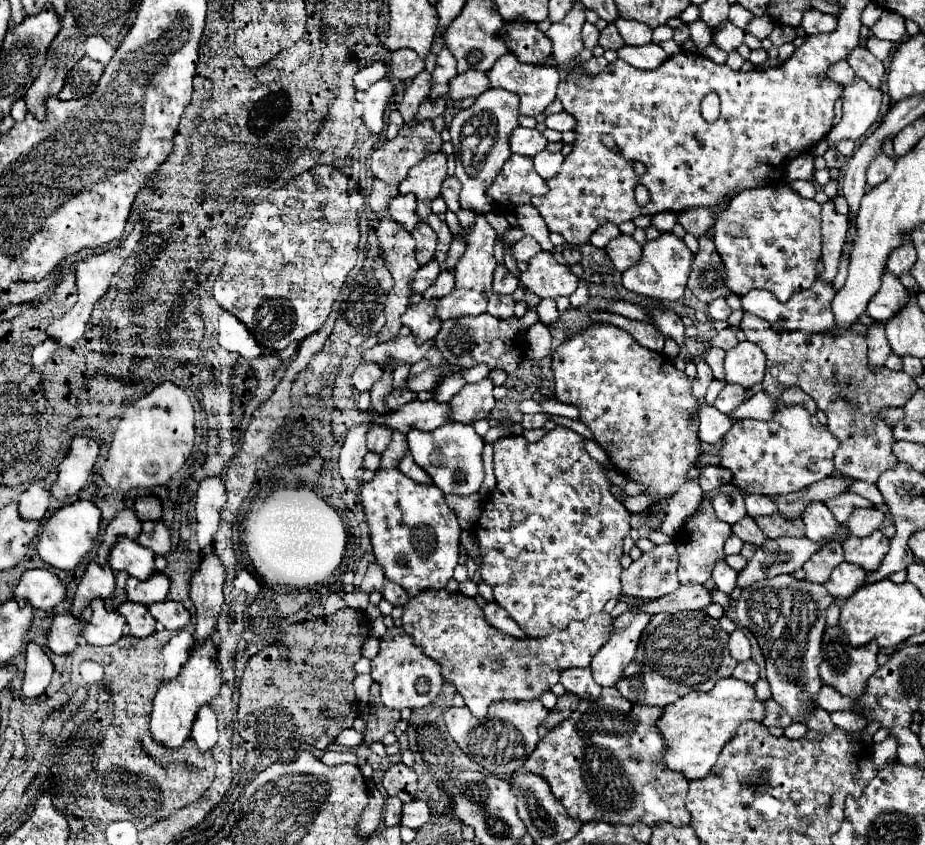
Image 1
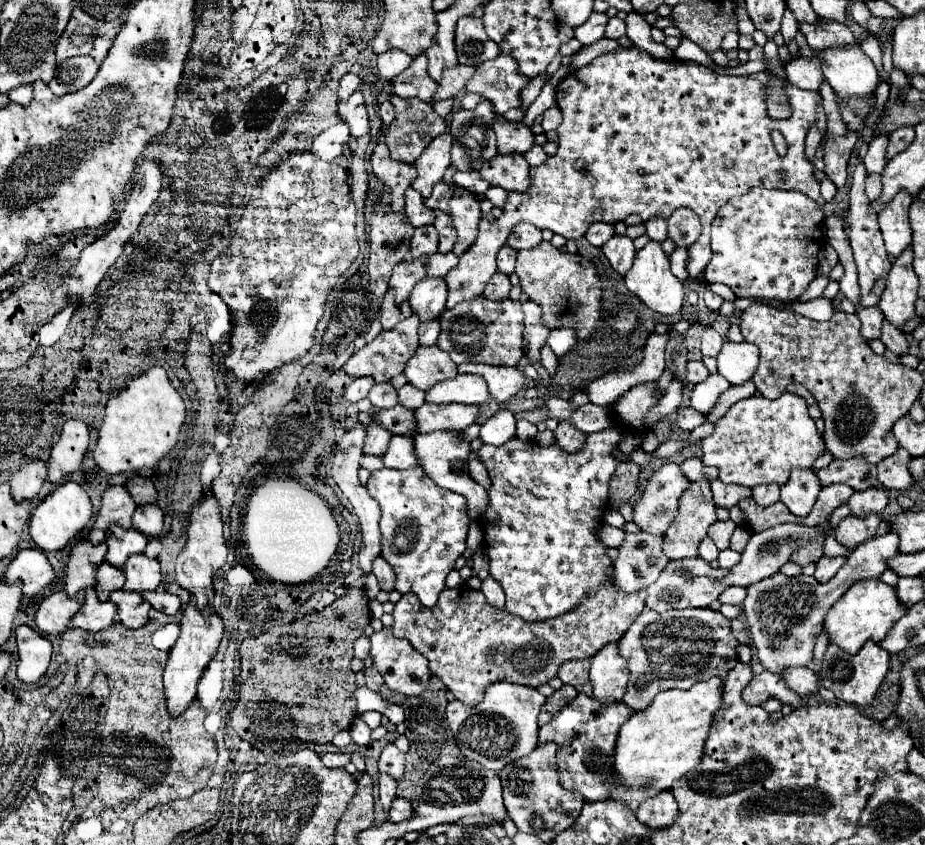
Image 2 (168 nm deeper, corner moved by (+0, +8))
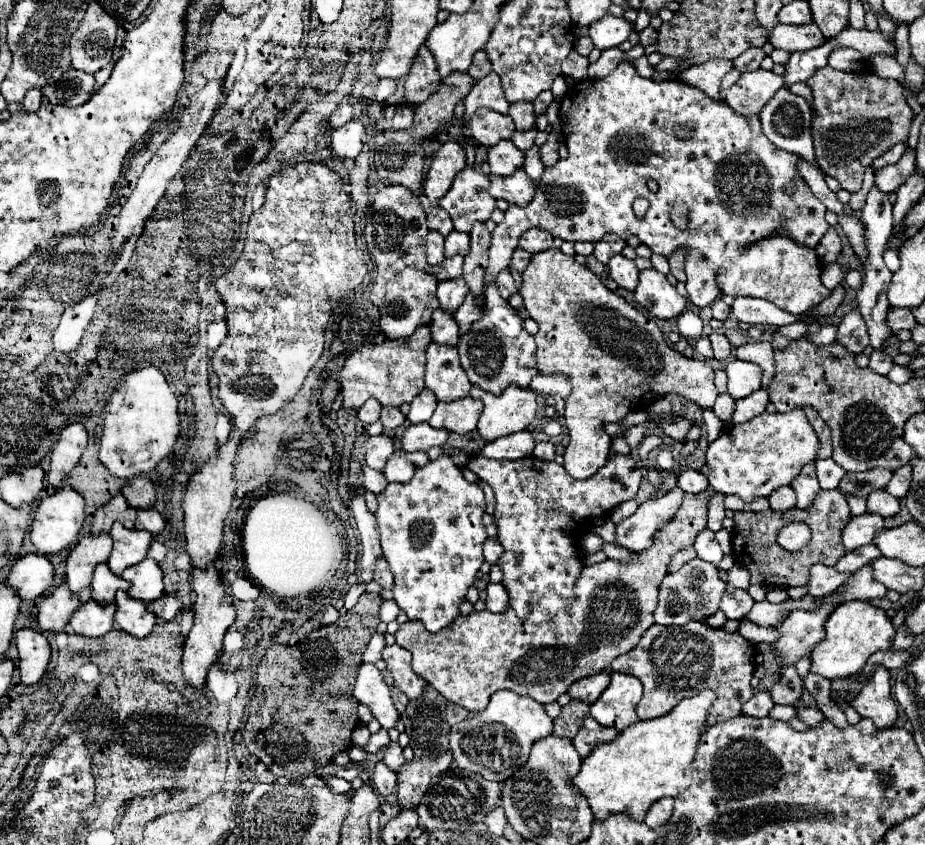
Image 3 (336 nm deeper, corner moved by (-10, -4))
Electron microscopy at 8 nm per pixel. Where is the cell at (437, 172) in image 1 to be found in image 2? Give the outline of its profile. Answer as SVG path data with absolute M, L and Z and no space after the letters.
M444 132L436 136L420 154L420 158L414 162L418 178L414 180L412 188L418 190L422 198L428 198L432 186L444 178L444 172L450 166L450 148L452 148L452 134Z

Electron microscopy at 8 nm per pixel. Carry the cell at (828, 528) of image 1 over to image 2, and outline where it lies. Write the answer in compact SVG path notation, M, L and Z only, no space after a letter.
M796 468L796 472L792 472L792 476L788 478L788 484L782 486L780 500L796 516L806 516L812 510L820 490L822 490L822 484L814 470Z

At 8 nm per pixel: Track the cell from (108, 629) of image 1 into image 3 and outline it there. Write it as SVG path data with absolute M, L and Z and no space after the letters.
M88 600L84 608L70 618L70 628L76 634L88 638L104 636L114 628L114 612L116 612L116 604L100 606L96 604L96 600Z

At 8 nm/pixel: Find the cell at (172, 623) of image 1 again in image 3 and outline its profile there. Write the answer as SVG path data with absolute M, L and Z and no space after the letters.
M162 596L162 598L154 600L154 602L148 602L146 608L148 608L148 612L156 614L158 618L172 620L176 614L182 612L182 602L178 598L174 598L174 596Z

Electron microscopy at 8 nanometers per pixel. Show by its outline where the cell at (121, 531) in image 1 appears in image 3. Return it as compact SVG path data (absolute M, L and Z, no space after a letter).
M122 494L114 496L108 504L98 508L98 512L94 514L94 522L92 522L92 536L110 532L114 522L120 522L122 526L126 526L130 530L136 524L136 510L130 508L130 504L126 502L126 498Z

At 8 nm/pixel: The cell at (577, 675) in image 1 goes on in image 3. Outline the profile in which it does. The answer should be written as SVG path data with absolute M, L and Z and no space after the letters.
M608 672L586 676L582 680L576 680L568 688L568 694L570 694L570 698L582 700L586 704L594 704L598 700L598 696L602 694L602 690L608 686L608 682L610 682L610 674Z

